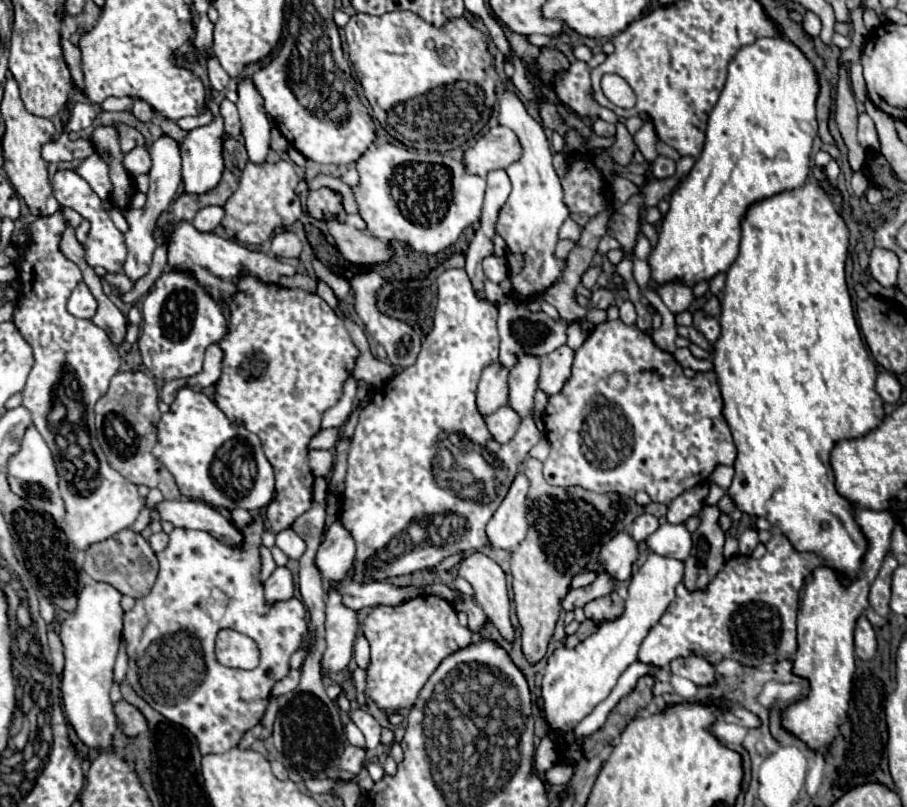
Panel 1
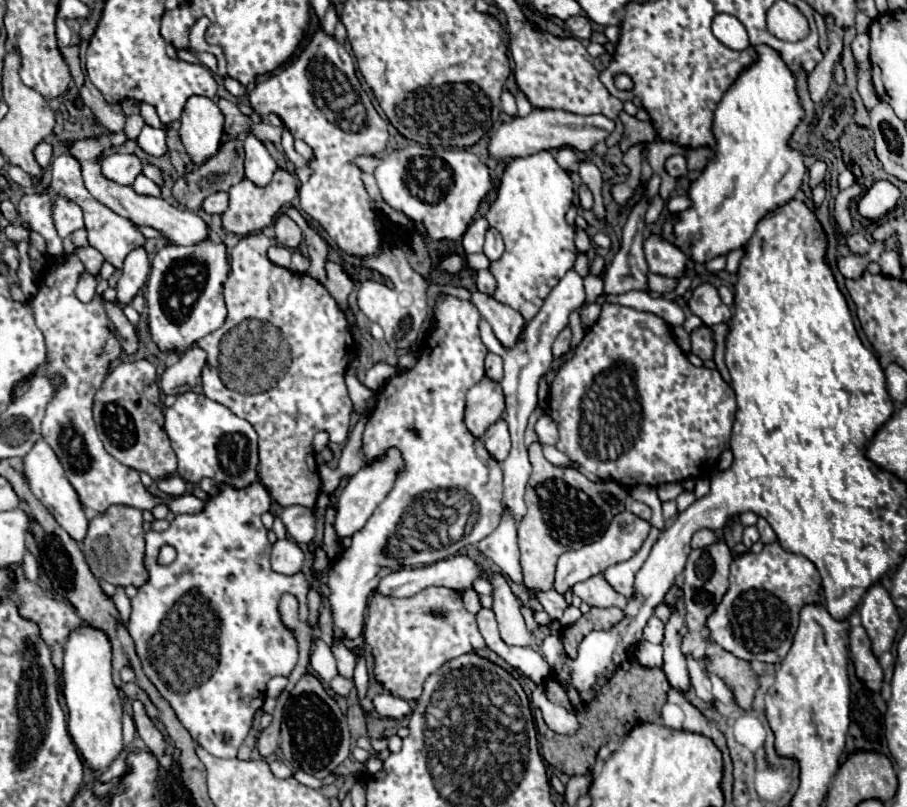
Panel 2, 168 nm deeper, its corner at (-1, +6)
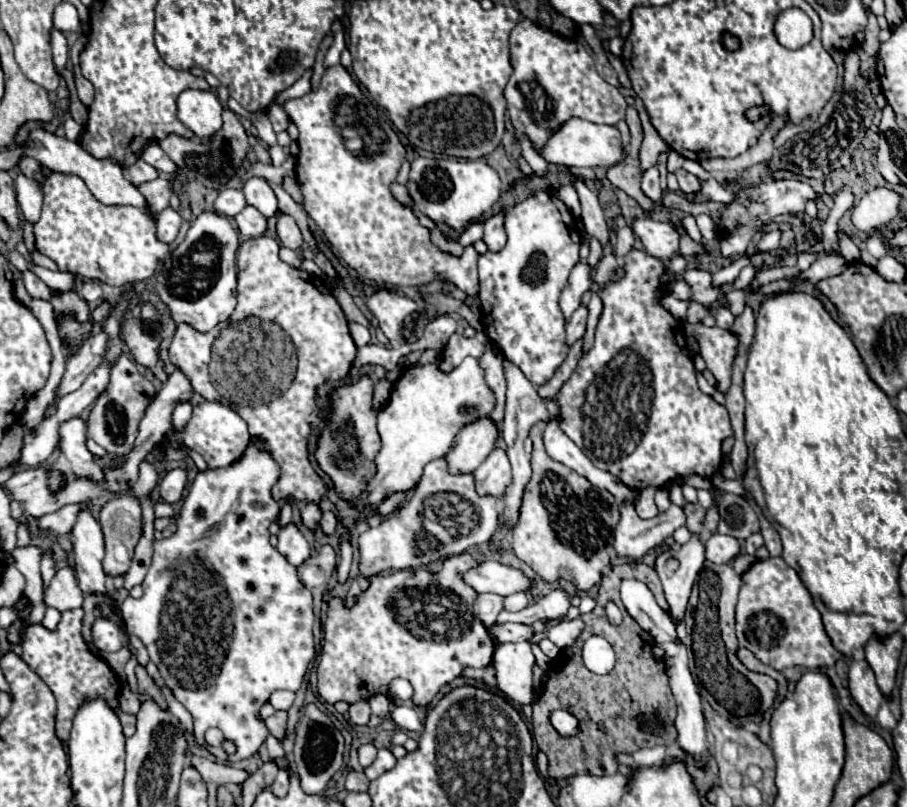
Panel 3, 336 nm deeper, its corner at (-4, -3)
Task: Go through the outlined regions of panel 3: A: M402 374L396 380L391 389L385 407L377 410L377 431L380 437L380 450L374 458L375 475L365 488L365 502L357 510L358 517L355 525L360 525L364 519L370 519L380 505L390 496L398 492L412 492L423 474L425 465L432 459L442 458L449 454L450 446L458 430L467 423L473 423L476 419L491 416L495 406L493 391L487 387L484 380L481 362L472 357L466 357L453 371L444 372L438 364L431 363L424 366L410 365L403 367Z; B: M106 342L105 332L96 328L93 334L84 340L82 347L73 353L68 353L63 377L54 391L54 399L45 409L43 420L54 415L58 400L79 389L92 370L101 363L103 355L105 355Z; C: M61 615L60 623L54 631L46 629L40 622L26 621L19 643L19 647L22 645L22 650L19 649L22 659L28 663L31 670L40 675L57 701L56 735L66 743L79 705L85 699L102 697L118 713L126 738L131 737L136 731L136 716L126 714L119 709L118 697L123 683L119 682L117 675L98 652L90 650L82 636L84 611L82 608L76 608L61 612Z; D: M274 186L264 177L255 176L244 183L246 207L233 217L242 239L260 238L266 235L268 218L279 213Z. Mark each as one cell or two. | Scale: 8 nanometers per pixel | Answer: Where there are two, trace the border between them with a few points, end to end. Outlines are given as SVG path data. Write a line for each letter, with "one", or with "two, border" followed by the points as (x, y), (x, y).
A: one
B: one
C: one
D: two, border (247, 204), (255, 206), (267, 218)

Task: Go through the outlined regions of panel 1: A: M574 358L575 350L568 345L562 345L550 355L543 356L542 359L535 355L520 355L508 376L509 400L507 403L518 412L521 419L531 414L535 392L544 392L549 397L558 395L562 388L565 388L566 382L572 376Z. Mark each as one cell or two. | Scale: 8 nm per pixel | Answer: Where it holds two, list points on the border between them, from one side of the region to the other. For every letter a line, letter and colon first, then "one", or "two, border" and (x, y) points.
A: two, border (541, 359), (537, 375), (537, 390)

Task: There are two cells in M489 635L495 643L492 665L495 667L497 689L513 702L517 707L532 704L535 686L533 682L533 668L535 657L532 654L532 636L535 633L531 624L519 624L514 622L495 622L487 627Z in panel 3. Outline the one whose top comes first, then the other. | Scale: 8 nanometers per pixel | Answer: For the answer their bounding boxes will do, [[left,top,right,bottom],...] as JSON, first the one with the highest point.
[[487,622,535,646],[493,640,535,707]]

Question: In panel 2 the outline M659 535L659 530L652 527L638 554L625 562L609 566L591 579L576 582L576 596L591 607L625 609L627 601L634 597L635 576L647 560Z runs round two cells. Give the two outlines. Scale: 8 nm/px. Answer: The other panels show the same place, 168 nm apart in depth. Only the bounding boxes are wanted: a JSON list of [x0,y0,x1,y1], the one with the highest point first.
[[602,527,659,601],[574,573,627,609]]

